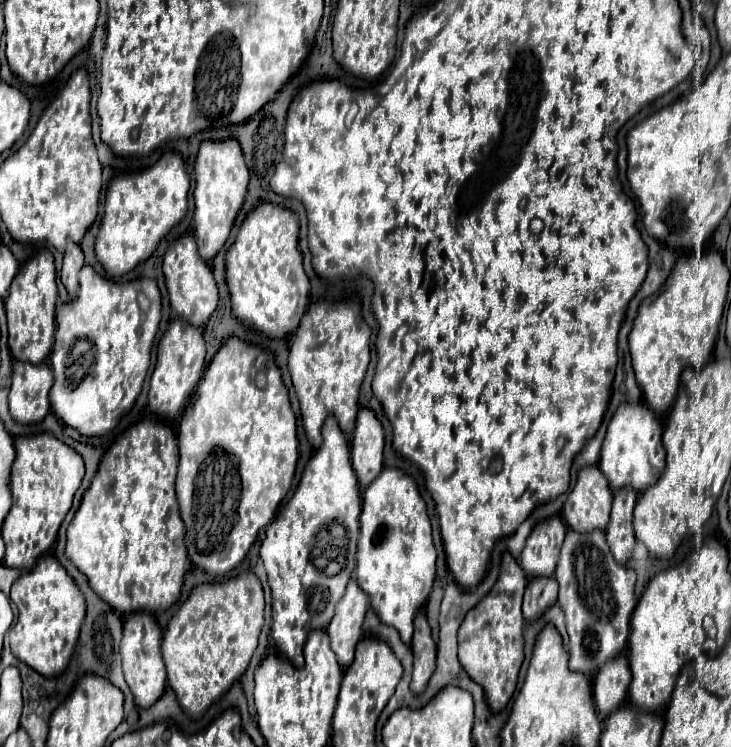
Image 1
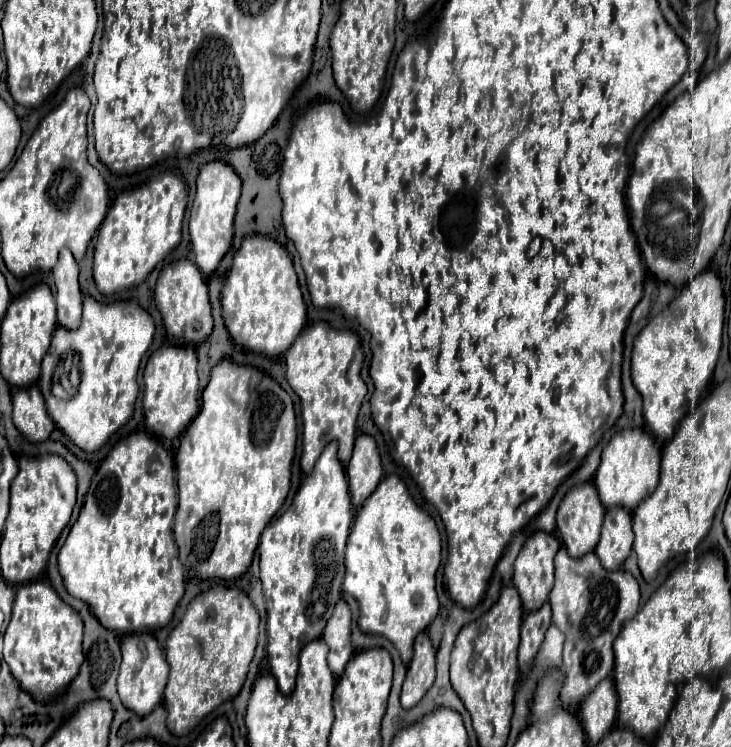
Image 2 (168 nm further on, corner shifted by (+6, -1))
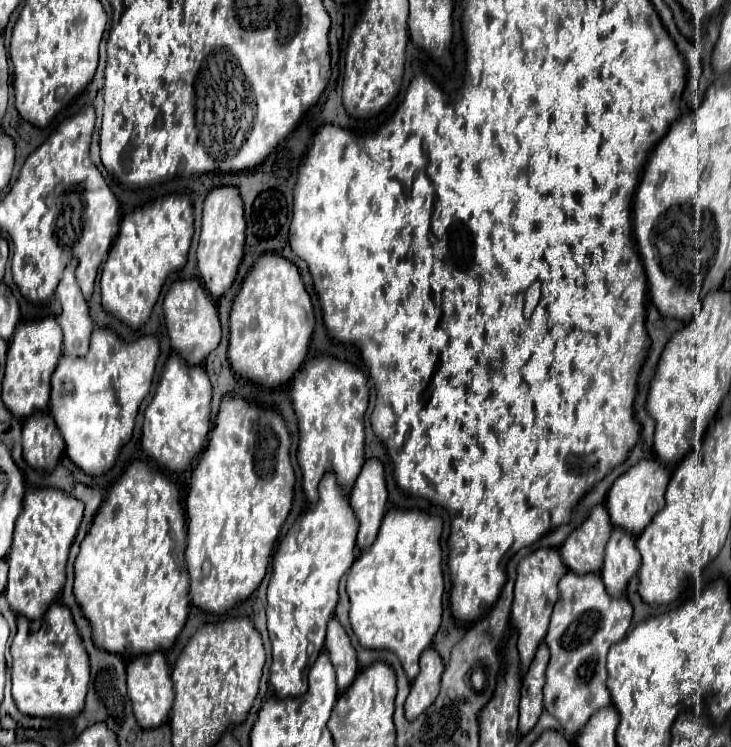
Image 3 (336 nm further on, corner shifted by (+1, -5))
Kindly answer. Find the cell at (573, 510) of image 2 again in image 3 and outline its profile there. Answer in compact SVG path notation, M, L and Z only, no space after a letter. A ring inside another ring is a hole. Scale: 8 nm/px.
M598 504L590 516L560 546L560 556L568 570L578 574L600 572L604 548L612 532L610 516L604 504Z

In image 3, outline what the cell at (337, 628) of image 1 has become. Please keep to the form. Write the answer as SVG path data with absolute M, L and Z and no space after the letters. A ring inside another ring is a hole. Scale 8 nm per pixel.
M332 618L328 624L326 652L330 656L334 670L336 670L338 690L344 692L354 682L354 678L358 674L358 660L356 660L356 652L350 644L348 634L344 632L342 624L336 618Z

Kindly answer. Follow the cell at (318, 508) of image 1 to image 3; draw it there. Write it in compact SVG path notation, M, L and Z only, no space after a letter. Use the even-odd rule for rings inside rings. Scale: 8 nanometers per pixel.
M326 474L320 482L320 500L310 506L302 516L294 522L288 536L280 542L274 558L272 558L272 576L268 584L268 604L266 604L266 626L272 642L272 674L270 684L278 698L298 698L308 688L308 670L310 664L318 658L318 652L324 646L326 624L334 616L334 608L338 602L338 584L340 578L350 570L350 564L356 558L356 532L358 518L354 516L346 494L340 492L332 474Z

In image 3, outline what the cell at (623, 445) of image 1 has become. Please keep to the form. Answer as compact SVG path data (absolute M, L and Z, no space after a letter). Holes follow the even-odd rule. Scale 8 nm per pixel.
M640 460L636 466L632 466L628 472L624 472L608 492L606 510L610 514L612 524L638 536L642 532L642 528L646 528L646 524L650 524L654 514L658 510L662 510L668 482L670 482L670 470L664 464L660 464L658 460Z

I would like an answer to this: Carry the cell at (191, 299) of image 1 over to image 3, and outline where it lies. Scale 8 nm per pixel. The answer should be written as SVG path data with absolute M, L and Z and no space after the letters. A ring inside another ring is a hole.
M178 280L174 282L164 296L164 316L172 348L186 360L186 364L200 366L206 356L220 342L220 320L216 302L208 298L206 290L198 280Z

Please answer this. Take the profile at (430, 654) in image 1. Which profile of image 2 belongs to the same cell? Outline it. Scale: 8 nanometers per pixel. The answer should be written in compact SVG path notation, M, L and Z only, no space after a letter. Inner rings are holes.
M419 634L413 644L413 660L409 662L407 678L403 682L401 706L413 708L435 680L435 648L427 634Z

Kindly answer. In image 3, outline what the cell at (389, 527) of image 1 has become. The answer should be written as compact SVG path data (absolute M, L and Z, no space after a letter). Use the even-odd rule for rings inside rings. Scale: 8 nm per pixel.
M392 508L392 510L386 512L386 516L384 516L384 520L382 520L382 526L380 526L380 532L378 532L376 542L356 558L356 562L352 564L350 574L348 574L348 586L346 586L346 590L348 590L348 596L350 596L350 624L352 624L354 634L358 636L358 640L360 640L360 644L362 644L364 648L372 648L372 650L390 650L390 652L394 652L394 654L400 658L400 664L402 664L402 668L404 668L404 672L406 672L406 676L408 676L410 682L418 676L418 658L420 658L420 654L432 644L432 638L434 638L434 634L438 632L440 620L442 620L444 576L442 576L442 568L440 568L440 566L442 566L442 550L440 550L440 544L438 544L440 532L442 532L442 520L440 520L438 516L430 516L430 514L422 512L422 510L394 510L394 508Z

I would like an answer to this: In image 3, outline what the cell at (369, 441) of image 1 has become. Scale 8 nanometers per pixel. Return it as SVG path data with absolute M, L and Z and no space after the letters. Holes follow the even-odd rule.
M366 460L352 492L350 492L350 506L360 520L358 540L356 546L370 548L374 544L374 536L382 524L382 516L386 512L386 484L384 484L384 470L378 460Z

